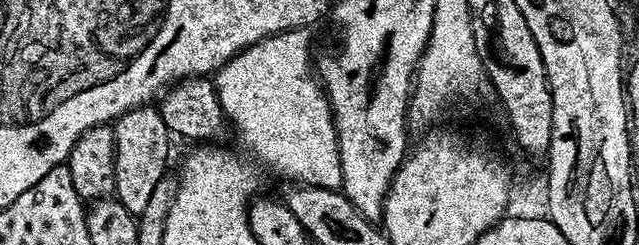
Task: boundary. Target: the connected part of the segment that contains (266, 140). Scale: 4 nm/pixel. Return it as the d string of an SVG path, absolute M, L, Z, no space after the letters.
M305 29L285 30L282 34L273 34L271 38L261 38L256 44L252 44L248 48L244 48L235 58L229 58L227 62L213 75L212 81L218 99L222 105L223 112L226 113L226 121L238 133L238 138L267 166L270 170L275 170L280 177L286 178L282 180L293 180L298 184L307 186L319 186L320 188L328 188L329 190L337 190L342 185L342 177L340 176L340 156L338 155L338 137L336 136L336 128L334 127L334 117L330 111L330 102L326 98L326 92L322 89L317 77L312 73L312 54L310 58L310 38Z

